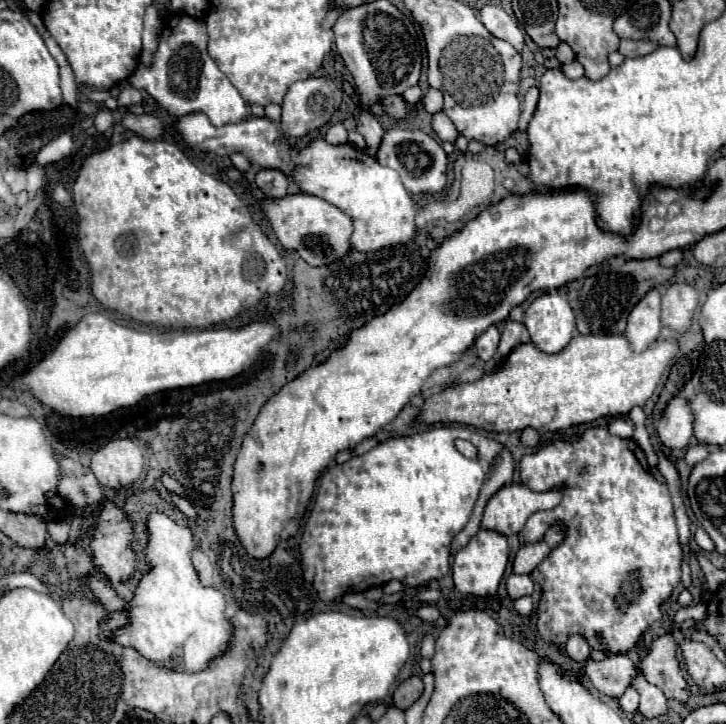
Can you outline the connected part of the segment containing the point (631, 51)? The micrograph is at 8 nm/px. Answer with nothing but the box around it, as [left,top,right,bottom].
[619,39,657,57]

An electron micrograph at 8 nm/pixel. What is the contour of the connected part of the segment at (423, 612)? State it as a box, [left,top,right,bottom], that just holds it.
[416,604,439,623]

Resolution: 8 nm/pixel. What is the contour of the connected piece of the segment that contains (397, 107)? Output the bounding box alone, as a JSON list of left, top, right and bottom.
[381,95,405,119]

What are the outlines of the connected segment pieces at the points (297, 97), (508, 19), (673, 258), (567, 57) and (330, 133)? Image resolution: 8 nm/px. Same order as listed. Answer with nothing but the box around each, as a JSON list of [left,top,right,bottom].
[[281,77,341,139],[479,5,523,51],[659,250,682,267],[557,43,575,65],[325,123,347,145]]

